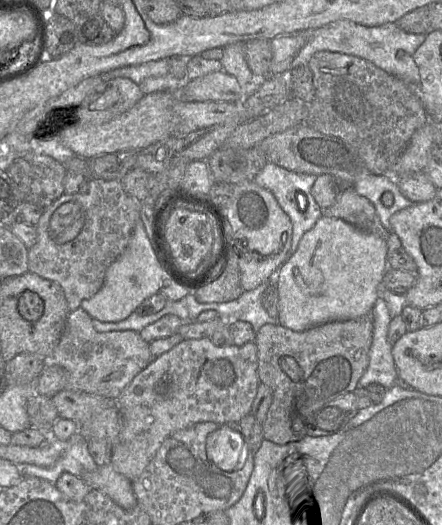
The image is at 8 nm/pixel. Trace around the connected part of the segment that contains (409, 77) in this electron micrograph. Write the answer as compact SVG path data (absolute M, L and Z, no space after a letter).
M339 20L313 29L310 39L293 59L291 68L307 66L308 61L316 52L330 51L357 56L373 63L378 68L399 78L404 83L419 84L420 74L414 60L414 54L424 42L425 37L425 34L405 32L395 22L369 27L349 20Z

